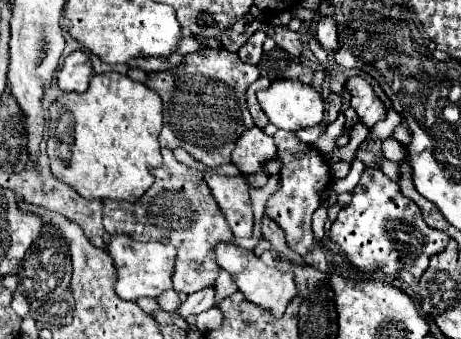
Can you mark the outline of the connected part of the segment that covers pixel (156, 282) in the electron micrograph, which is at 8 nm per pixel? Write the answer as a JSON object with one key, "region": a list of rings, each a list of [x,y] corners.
{"region":[[[115,235],[111,241],[105,245],[109,255],[115,261],[117,267],[117,285],[115,291],[121,299],[127,301],[137,301],[141,297],[157,297],[173,287],[173,261],[177,259],[177,249],[173,245],[163,245],[157,241],[149,243],[137,243],[131,241],[125,235]]]}

